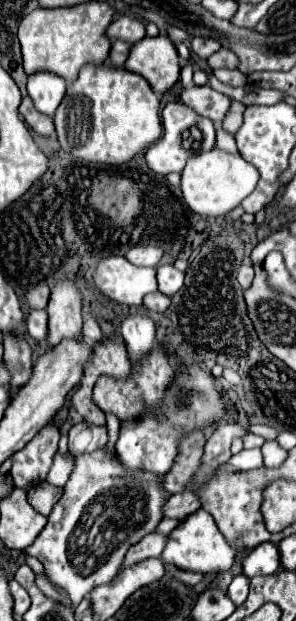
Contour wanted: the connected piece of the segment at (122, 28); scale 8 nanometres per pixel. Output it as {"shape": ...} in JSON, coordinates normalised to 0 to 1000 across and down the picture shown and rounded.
{"shape":[[[402,26],[361,45],[361,58],[375,64],[470,68],[476,61],[490,61],[490,35],[470,32],[470,29],[456,29],[456,26]]]}

